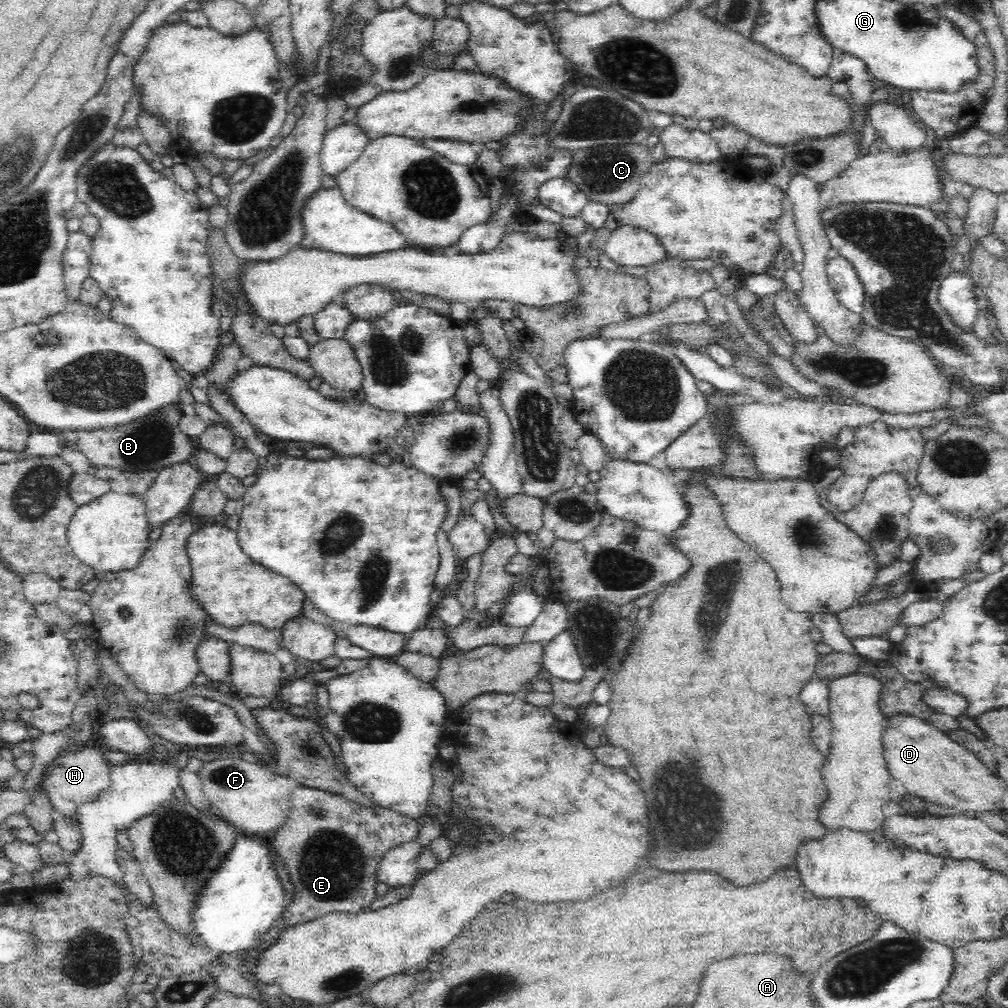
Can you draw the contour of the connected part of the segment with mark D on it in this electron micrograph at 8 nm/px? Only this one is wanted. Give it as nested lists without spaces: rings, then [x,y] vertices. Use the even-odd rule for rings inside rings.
[[[894,716],[884,730],[882,746],[887,771],[898,778],[913,796],[962,814],[999,813],[1003,810],[1004,786],[995,773],[992,774],[971,750],[954,742],[948,733],[938,730],[935,725],[912,716]]]

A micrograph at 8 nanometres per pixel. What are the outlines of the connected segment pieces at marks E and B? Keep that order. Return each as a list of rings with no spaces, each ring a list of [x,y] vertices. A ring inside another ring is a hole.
[[[298,785],[293,787],[291,792],[291,807],[289,810],[289,818],[280,828],[277,828],[274,832],[274,840],[270,840],[270,846],[275,852],[275,856],[284,862],[284,867],[288,871],[290,882],[294,886],[294,895],[292,896],[292,902],[282,912],[281,918],[287,927],[298,923],[305,923],[306,921],[312,921],[321,916],[326,916],[329,912],[362,912],[362,908],[368,906],[376,898],[376,886],[379,884],[377,879],[377,870],[382,860],[382,857],[388,852],[389,848],[394,848],[396,845],[408,842],[413,838],[416,838],[419,833],[420,821],[415,818],[400,814],[398,812],[381,808],[374,803],[373,805],[361,805],[360,803],[346,799],[346,796],[342,793],[335,793],[332,791],[326,791],[317,788],[310,788],[306,785]]]
[[[180,399],[163,404],[146,416],[141,416],[128,424],[94,430],[77,430],[78,448],[86,456],[92,468],[104,466],[104,468],[116,467],[121,471],[160,471],[176,463],[191,462],[190,458],[196,451],[190,442],[190,436],[186,436],[180,430],[183,414],[180,404]]]

